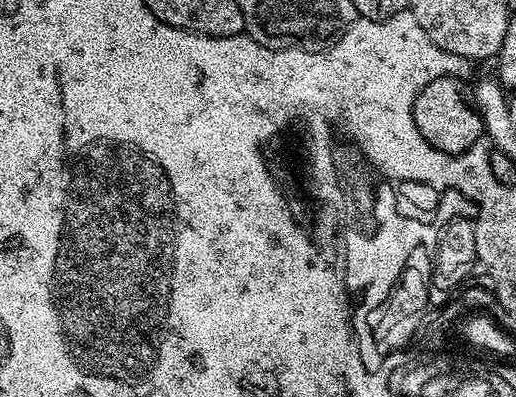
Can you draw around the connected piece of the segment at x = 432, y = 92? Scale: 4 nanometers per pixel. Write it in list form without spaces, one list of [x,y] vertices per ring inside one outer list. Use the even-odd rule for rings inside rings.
[[[453,74],[424,85],[424,89],[416,97],[414,120],[416,129],[420,129],[420,137],[424,137],[428,145],[450,156],[465,156],[467,151],[473,151],[484,135],[482,114],[474,104],[471,84],[466,84],[462,77],[455,77]]]

